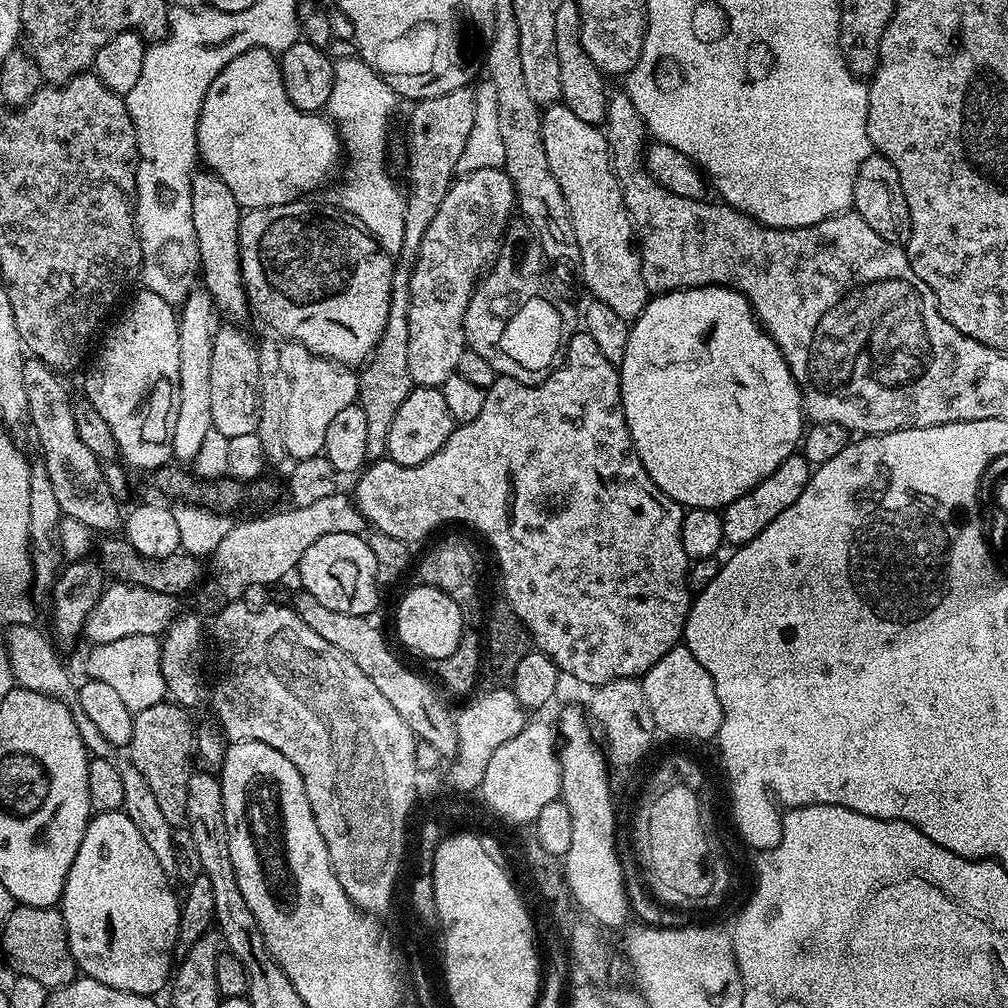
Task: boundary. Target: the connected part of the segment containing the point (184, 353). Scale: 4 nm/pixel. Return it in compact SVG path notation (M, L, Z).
M203 288L193 289L180 306L179 322L179 404L178 417L175 418L174 442L172 443L173 457L178 461L195 461L195 458L206 440L206 434L213 431L211 417L211 387L210 387L210 357L213 354L213 338L220 326L215 304Z

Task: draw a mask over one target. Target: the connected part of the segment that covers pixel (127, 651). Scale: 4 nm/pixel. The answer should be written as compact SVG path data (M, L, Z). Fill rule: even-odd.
M147 634L97 644L88 656L87 679L106 682L106 686L121 696L126 710L133 714L146 710L146 706L165 703L168 687L160 669L160 646L161 641L157 637Z

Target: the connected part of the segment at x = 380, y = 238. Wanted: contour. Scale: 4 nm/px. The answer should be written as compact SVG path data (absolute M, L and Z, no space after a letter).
M359 55L347 56L335 61L334 90L330 90L326 112L338 129L347 159L348 156L352 159L352 169L345 174L344 181L337 186L334 204L339 211L346 212L349 217L359 221L367 232L379 242L383 252L393 258L399 257L402 241L406 234L406 196L401 185L399 188L395 178L388 173L388 115L395 110L396 103L398 103L398 97L392 91L392 87L367 62L361 60Z

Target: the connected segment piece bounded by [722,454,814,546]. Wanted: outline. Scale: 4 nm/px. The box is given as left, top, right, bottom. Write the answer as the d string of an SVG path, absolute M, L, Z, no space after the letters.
M793 454L790 458L786 458L786 462L782 462L782 466L778 466L778 470L774 470L774 474L762 478L749 492L726 505L722 510L725 541L729 545L739 546L758 538L758 534L762 534L762 530L766 530L766 526L770 526L770 522L774 522L774 518L782 514L782 510L798 502L798 497L802 494L802 490L806 490L813 471L813 465L807 464L803 455Z

